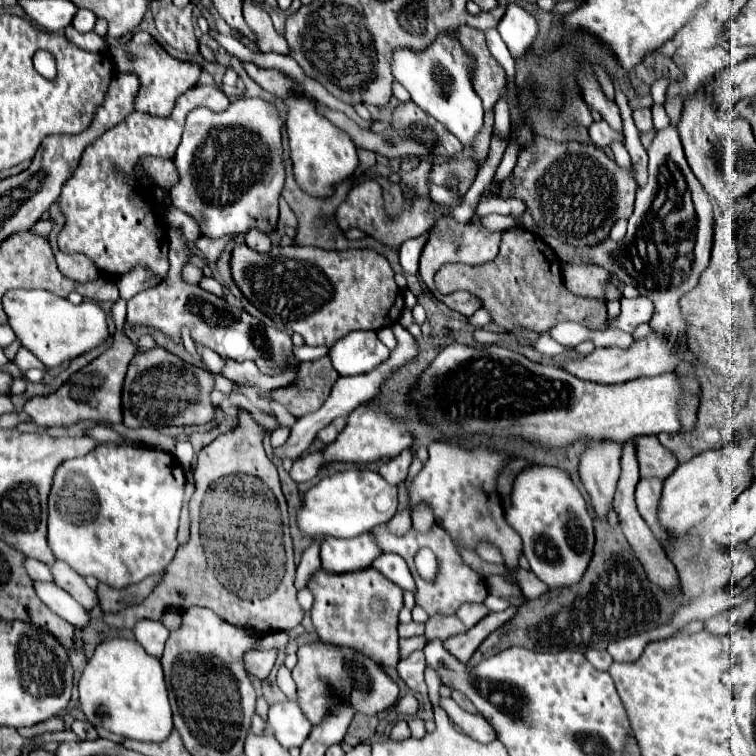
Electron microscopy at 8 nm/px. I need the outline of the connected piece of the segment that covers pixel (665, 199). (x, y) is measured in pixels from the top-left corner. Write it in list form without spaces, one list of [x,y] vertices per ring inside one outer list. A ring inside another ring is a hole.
[[[665,127],[657,131],[653,145],[649,147],[649,181],[643,189],[637,191],[635,211],[629,217],[627,233],[621,241],[603,239],[591,247],[573,247],[567,241],[547,235],[525,211],[519,217],[503,217],[503,215],[487,215],[481,217],[481,223],[491,231],[505,231],[511,227],[525,227],[543,237],[547,245],[559,251],[567,259],[575,261],[591,261],[593,265],[603,267],[613,277],[617,277],[623,285],[633,285],[641,295],[653,299],[655,313],[651,319],[653,329],[661,329],[661,335],[669,335],[669,339],[685,341],[687,339],[687,321],[681,315],[679,299],[691,291],[699,275],[705,271],[711,257],[713,243],[713,205],[709,203],[707,193],[701,183],[689,169],[681,139],[675,127]]]

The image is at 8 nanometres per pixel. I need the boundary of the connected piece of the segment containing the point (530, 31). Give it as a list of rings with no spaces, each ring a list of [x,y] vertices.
[[[509,5],[497,31],[503,37],[505,45],[509,47],[513,59],[519,61],[537,39],[539,27],[535,17],[531,17],[531,13],[527,13],[519,5]]]

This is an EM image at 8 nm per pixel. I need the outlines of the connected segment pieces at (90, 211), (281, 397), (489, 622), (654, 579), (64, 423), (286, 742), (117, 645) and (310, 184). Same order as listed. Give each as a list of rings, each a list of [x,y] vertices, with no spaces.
[[[195,85],[177,99],[169,117],[159,119],[153,115],[141,115],[137,119],[135,111],[129,115],[129,119],[125,119],[125,123],[109,129],[85,149],[77,169],[63,183],[57,199],[59,211],[65,217],[65,225],[57,235],[57,243],[63,253],[81,253],[89,257],[93,265],[111,279],[119,279],[137,265],[147,267],[161,281],[167,277],[167,225],[163,225],[157,211],[141,207],[133,201],[133,197],[141,195],[153,203],[149,197],[155,193],[151,175],[137,163],[141,163],[141,159],[147,155],[173,159],[181,141],[185,117],[199,105],[209,107],[211,111],[225,111],[229,107],[229,99],[217,87]]]
[[[329,357],[301,363],[295,383],[285,389],[273,391],[271,397],[281,403],[291,415],[307,415],[317,411],[325,403],[337,377],[339,375],[337,371],[333,371]]]
[[[507,609],[501,613],[489,613],[485,619],[481,619],[475,627],[471,627],[465,635],[455,635],[453,639],[447,639],[443,643],[443,647],[457,657],[461,663],[467,663],[471,659],[471,655],[475,653],[475,649],[483,643],[483,639],[493,633],[497,627],[501,627],[505,621],[509,621],[515,615],[517,609]]]
[[[627,441],[623,445],[621,453],[621,477],[619,477],[619,483],[617,483],[617,493],[615,493],[615,513],[619,515],[619,525],[623,529],[623,535],[627,537],[629,545],[633,547],[639,563],[643,565],[647,577],[651,583],[655,583],[661,591],[665,593],[671,593],[671,595],[677,595],[677,585],[679,585],[679,579],[677,579],[677,571],[673,567],[673,563],[667,559],[661,543],[653,537],[653,533],[649,531],[647,523],[643,521],[643,517],[639,515],[637,511],[637,505],[635,505],[635,487],[639,483],[639,465],[637,465],[637,453],[635,453],[635,447],[631,445],[631,441]]]
[[[117,300],[111,310],[112,320],[116,328],[113,345],[109,351],[99,355],[87,367],[77,371],[57,393],[47,397],[33,397],[25,405],[25,413],[33,417],[33,421],[41,427],[71,427],[79,421],[95,421],[95,423],[121,423],[121,389],[127,373],[127,365],[137,351],[133,343],[121,335],[126,322],[126,301]]]
[[[283,701],[269,707],[269,729],[283,747],[301,747],[311,731],[311,723],[301,715],[295,701]]]
[[[109,639],[95,649],[79,679],[79,701],[89,723],[127,739],[163,741],[173,729],[161,663],[137,641]]]
[[[289,99],[287,107],[289,113],[285,127],[289,135],[295,181],[309,197],[327,199],[335,193],[337,183],[355,173],[359,165],[357,147],[347,133],[343,133],[339,127],[333,127],[333,123],[329,123],[327,119],[321,119],[321,115],[317,115],[315,107],[309,107],[309,103],[301,103],[301,99]]]

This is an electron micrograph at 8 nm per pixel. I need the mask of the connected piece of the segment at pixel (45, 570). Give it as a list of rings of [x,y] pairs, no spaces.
[[[27,559],[25,561],[25,569],[29,571],[29,577],[33,581],[53,581],[53,575],[49,571],[49,567],[41,561],[35,561],[35,559]]]

